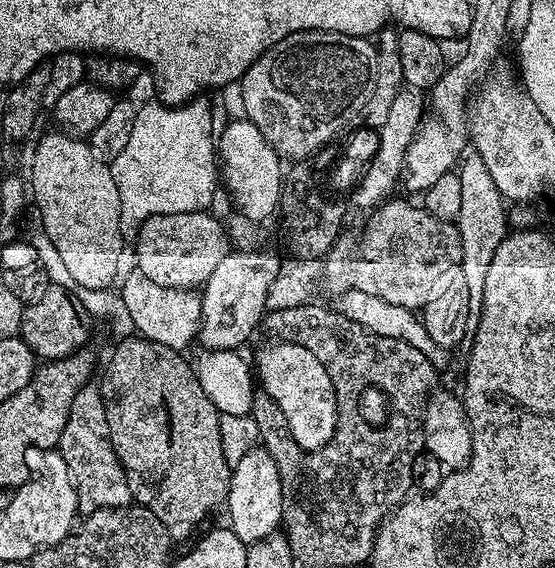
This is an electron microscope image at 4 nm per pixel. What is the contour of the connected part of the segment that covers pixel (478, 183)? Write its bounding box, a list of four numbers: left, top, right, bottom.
[456,153,509,336]

